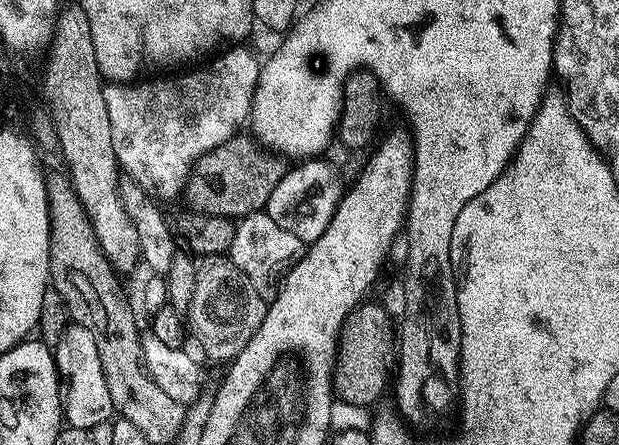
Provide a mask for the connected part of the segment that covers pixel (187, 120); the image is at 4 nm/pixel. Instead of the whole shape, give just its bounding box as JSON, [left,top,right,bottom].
[105,45,261,201]

